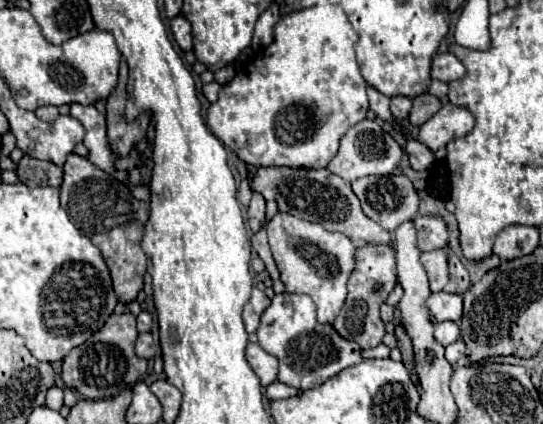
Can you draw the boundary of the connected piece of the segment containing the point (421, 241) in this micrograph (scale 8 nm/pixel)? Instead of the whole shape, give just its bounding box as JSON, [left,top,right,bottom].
[413,216,449,252]

